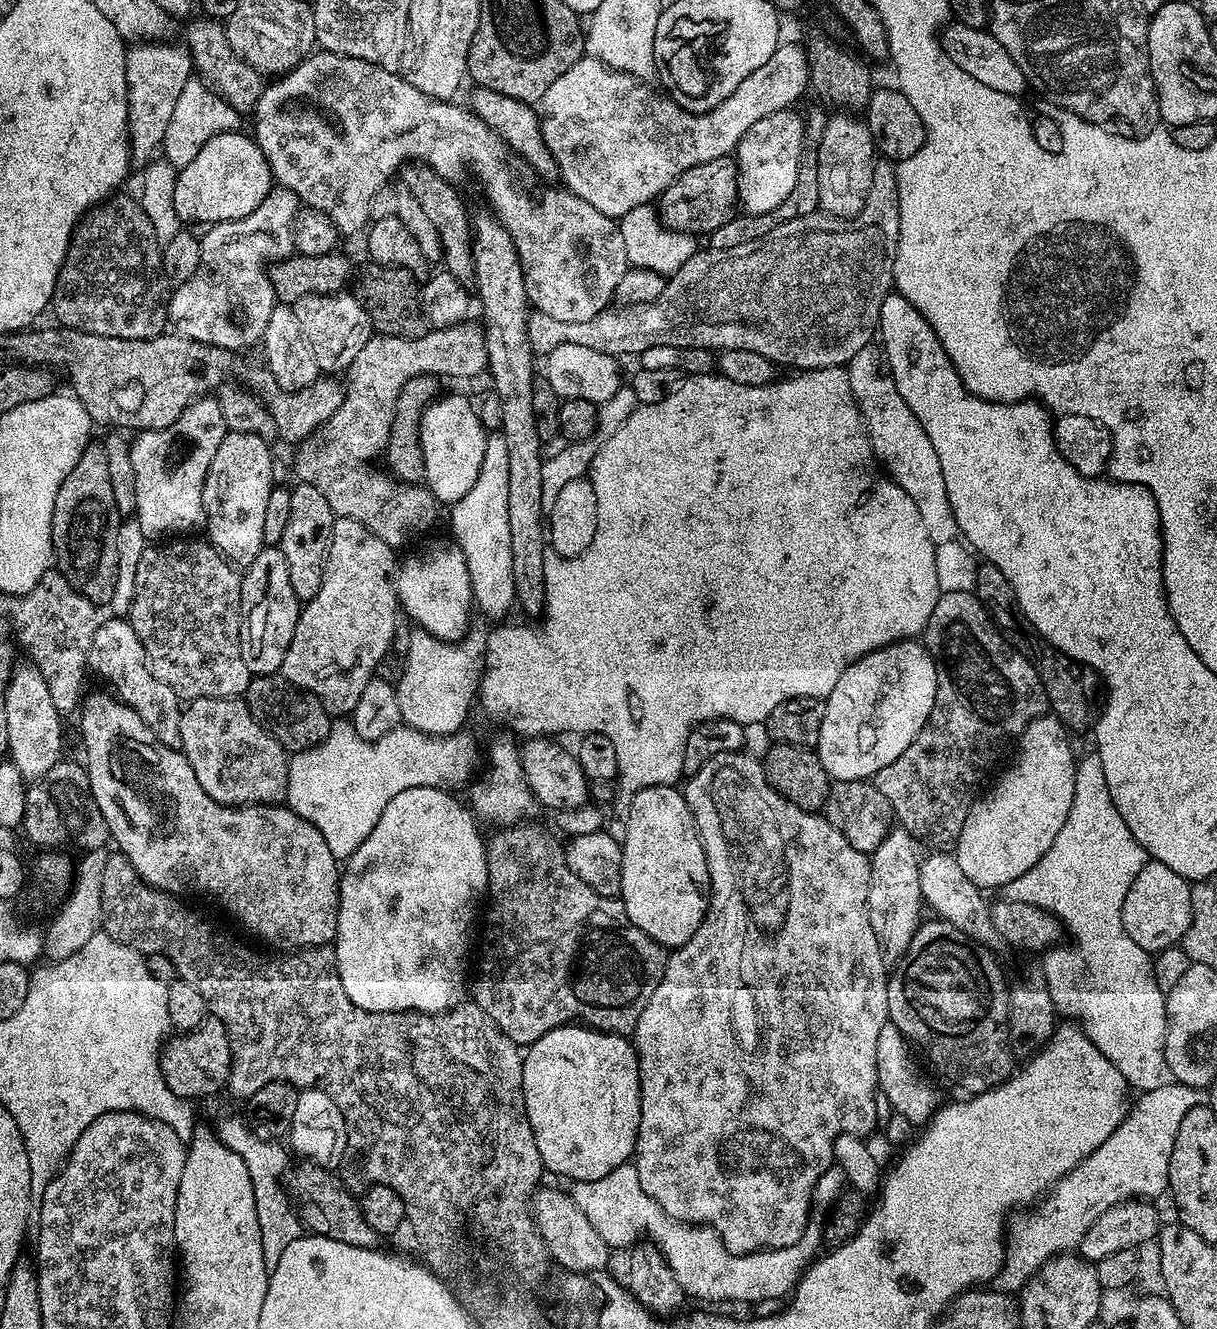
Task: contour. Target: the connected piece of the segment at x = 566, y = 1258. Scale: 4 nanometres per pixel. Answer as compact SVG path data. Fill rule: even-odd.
M547 1186L537 1188L532 1193L530 1215L547 1248L547 1255L552 1260L556 1259L565 1268L565 1273L596 1274L607 1269L604 1267L607 1266L610 1255L608 1243L602 1238L602 1234L598 1234L598 1230L594 1230L594 1226L590 1226L586 1214L578 1210L567 1191L559 1192L558 1189Z

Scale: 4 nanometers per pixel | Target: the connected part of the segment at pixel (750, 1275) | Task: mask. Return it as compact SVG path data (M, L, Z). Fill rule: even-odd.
M813 1214L808 1217L808 1228L789 1248L770 1248L751 1252L745 1256L726 1250L720 1235L712 1228L698 1224L682 1224L665 1219L664 1244L668 1265L678 1278L678 1286L685 1297L696 1300L737 1300L740 1304L760 1304L763 1300L787 1297L795 1289L804 1269L821 1251L825 1217ZM820 1248L820 1249L819 1249ZM817 1251L817 1252L816 1252ZM816 1252L816 1253L815 1253Z

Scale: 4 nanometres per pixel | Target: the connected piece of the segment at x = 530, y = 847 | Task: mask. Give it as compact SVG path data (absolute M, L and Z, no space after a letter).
M526 823L501 827L501 832L489 835L486 840L487 895L492 896L492 909L488 912L488 945L484 956L492 964L508 964L508 980L500 980L504 976L500 968L482 969L480 1008L501 1037L517 1046L530 1046L550 1030L575 1024L631 1037L638 1018L642 1018L642 1010L646 1010L646 1002L650 1002L650 994L662 982L669 953L630 922L623 900L590 890L570 870L562 844L546 829Z

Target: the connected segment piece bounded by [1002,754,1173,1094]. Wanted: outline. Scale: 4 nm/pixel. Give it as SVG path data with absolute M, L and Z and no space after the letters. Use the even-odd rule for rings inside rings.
M1088 754L1085 760L1081 759L1076 766L1076 789L1074 790L1076 801L1070 806L1070 814L1066 822L1062 822L1062 830L1058 830L1058 838L1054 838L1054 846L1042 854L1042 858L1026 874L1014 878L1014 882L1005 884L1002 889L1003 899L1021 900L1027 904L1033 904L1057 918L1062 918L1063 927L1072 935L1068 954L1080 956L1084 964L1088 966L1087 978L1077 986L1064 986L1062 982L1062 970L1060 962L1064 954L1058 954L1058 946L1043 953L1042 967L1046 986L1050 990L1052 1005L1057 1013L1069 1021L1075 1022L1106 1054L1110 1062L1122 1074L1129 1089L1137 1093L1155 1090L1160 1086L1166 1086L1173 1081L1170 1070L1166 1066L1166 1054L1164 1053L1164 1039L1168 1029L1166 1018L1166 992L1156 981L1156 972L1152 969L1153 957L1130 934L1126 934L1126 926L1122 926L1122 902L1126 898L1126 890L1130 890L1130 882L1138 878L1138 874L1148 863L1150 857L1130 834L1126 822L1113 808L1112 801L1108 799L1106 790L1106 774L1102 774L1100 760L1094 754ZM1084 800L1102 800L1100 812L1104 817L1092 816L1088 804Z

